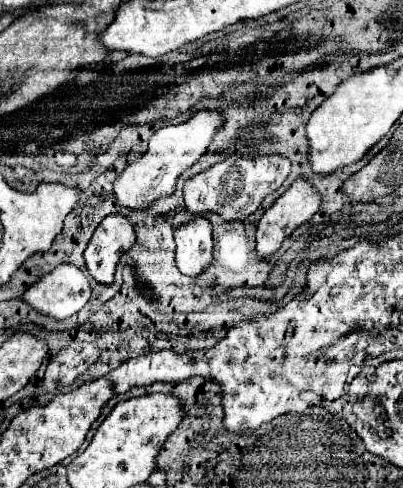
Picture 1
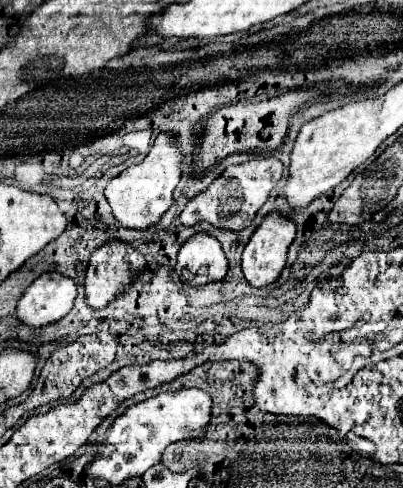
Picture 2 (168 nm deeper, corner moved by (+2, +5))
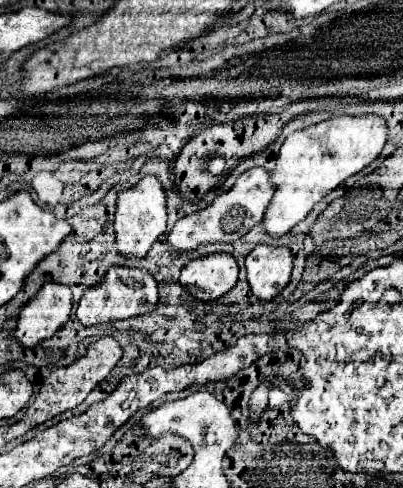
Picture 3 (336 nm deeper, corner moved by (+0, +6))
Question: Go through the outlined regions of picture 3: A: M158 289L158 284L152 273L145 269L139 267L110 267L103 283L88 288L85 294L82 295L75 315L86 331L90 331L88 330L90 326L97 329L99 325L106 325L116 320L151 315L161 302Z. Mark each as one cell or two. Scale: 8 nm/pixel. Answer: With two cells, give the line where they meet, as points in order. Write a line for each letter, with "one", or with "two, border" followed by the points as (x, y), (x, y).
A: one

